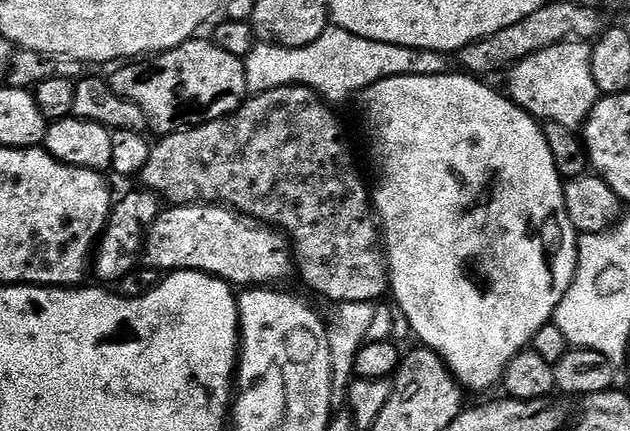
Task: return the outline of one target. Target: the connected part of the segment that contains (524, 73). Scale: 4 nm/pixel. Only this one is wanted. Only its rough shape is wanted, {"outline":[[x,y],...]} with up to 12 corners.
{"outline":[[563,41],[507,70],[507,96],[579,130],[602,96],[592,45]]}

